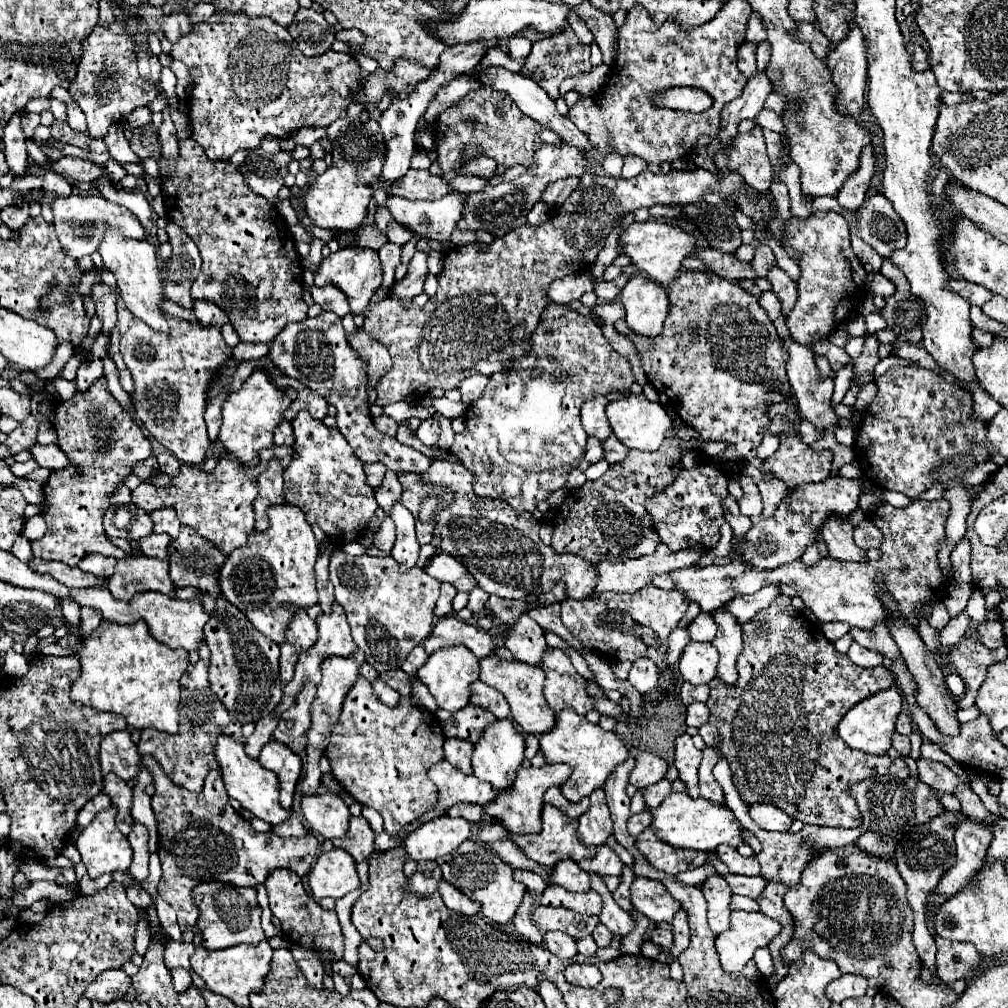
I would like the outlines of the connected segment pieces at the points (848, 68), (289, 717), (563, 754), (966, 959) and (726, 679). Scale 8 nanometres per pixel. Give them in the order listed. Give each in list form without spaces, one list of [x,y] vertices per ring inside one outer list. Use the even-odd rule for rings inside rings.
[[[855,21],[849,23],[845,39],[825,59],[835,85],[839,87],[839,107],[859,119],[865,103],[867,53],[865,39]]]
[[[311,683],[297,695],[297,701],[279,717],[279,725],[273,731],[273,739],[285,743],[293,753],[305,751],[307,729],[311,725],[311,703],[315,699],[315,687]]]
[[[569,709],[557,713],[555,727],[539,737],[539,749],[543,751],[547,763],[563,761],[573,767],[573,775],[561,787],[565,799],[573,803],[581,801],[583,797],[589,797],[597,789],[603,789],[615,767],[625,763],[629,757],[629,747],[623,737],[617,737],[613,731],[603,731],[599,725],[589,723],[585,717]]]
[[[935,935],[934,940],[937,947],[937,977],[941,981],[953,983],[953,981],[963,979],[969,983],[971,979],[977,977],[983,959],[973,945],[949,941],[939,935]]]
[[[723,607],[715,609],[713,619],[717,623],[717,637],[713,639],[713,647],[719,651],[719,669],[717,675],[723,683],[733,685],[737,681],[737,669],[735,669],[735,659],[743,649],[743,639],[741,639],[741,623],[729,615]]]

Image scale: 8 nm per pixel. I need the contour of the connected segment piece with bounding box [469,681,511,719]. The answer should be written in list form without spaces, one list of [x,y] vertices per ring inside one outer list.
[[[481,681],[473,683],[473,697],[469,703],[491,711],[497,719],[509,719],[511,717],[511,707],[505,701],[503,693],[499,693],[497,689],[493,689]]]

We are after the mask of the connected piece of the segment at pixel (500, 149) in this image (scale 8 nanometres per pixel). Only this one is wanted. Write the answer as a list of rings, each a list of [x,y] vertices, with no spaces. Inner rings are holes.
[[[483,87],[481,91],[471,91],[461,103],[445,109],[433,123],[435,133],[435,149],[437,163],[443,173],[459,169],[465,159],[463,153],[467,147],[481,147],[483,155],[497,161],[497,165],[513,167],[513,165],[531,165],[533,153],[541,145],[539,129],[541,125],[529,115],[521,113],[519,107],[507,93],[495,91],[491,87]]]

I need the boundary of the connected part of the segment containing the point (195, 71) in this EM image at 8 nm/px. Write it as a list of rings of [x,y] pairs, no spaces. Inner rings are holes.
[[[215,13],[211,15],[207,21],[193,25],[191,33],[181,35],[177,39],[177,43],[171,49],[171,59],[183,61],[189,67],[189,73],[193,77],[193,89],[189,93],[187,99],[187,111],[189,111],[189,121],[191,121],[191,137],[201,143],[201,147],[205,149],[209,159],[219,159],[219,161],[227,161],[237,149],[255,149],[263,137],[275,137],[275,139],[285,139],[291,137],[295,131],[299,131],[301,127],[327,127],[329,123],[333,123],[339,117],[347,117],[347,107],[355,101],[357,89],[363,81],[363,71],[359,67],[359,63],[349,55],[349,53],[337,53],[337,51],[327,51],[325,55],[319,57],[305,57],[299,47],[297,41],[289,35],[289,31],[275,23],[273,19],[267,17],[249,17],[245,13]]]

